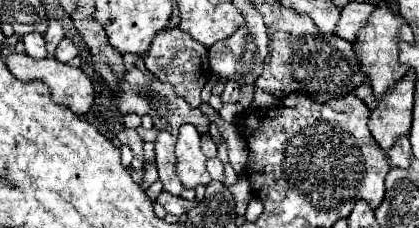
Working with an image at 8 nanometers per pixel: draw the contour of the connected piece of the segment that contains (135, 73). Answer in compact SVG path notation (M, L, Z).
M133 67L125 73L125 77L121 79L121 89L115 95L117 95L117 105L119 105L121 113L137 113L137 115L149 113L153 117L155 129L165 129L171 135L177 135L181 125L191 123L191 125L195 125L195 129L199 133L209 131L209 117L201 109L195 109L189 103L185 103L185 99L179 99L179 95L175 95L171 85L147 79L137 67Z

